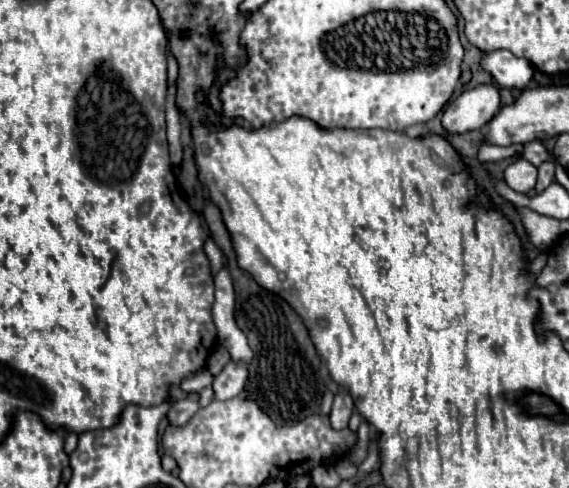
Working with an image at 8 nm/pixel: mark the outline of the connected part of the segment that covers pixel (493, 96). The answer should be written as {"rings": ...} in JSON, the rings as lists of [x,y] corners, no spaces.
{"rings":[[[478,85],[456,97],[444,111],[442,125],[450,133],[482,129],[500,111],[500,93],[494,85]]]}

